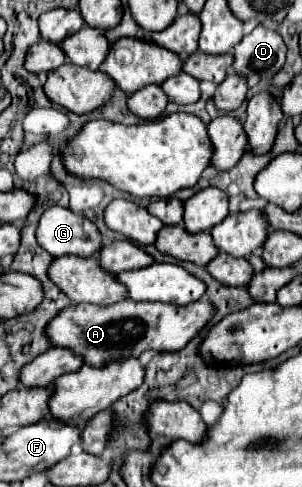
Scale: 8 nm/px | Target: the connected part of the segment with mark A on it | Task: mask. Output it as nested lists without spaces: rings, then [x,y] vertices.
[[[128,298],[112,306],[74,304],[64,308],[52,324],[48,324],[46,334],[54,346],[70,348],[84,356],[84,362],[90,366],[104,366],[110,360],[140,356],[144,350],[180,350],[214,318],[214,312],[216,308],[208,298],[180,308],[176,308],[176,304],[136,304]]]

